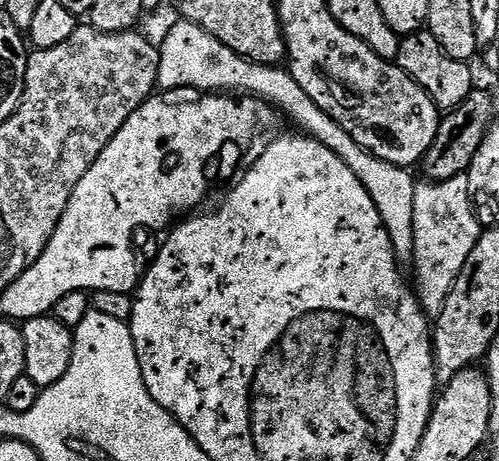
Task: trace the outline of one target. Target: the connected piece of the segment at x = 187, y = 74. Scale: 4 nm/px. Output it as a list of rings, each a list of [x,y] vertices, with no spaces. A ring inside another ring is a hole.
[[[182,18],[176,19],[176,21],[176,24],[164,34],[163,41],[158,41],[157,44],[159,50],[158,87],[164,88],[167,92],[175,92],[178,88],[196,88],[196,93],[199,94],[258,96],[260,100],[265,100],[278,109],[282,115],[284,112],[299,127],[296,129],[302,130],[317,142],[329,146],[329,150],[333,150],[333,154],[337,154],[337,158],[341,158],[341,162],[345,162],[345,166],[349,166],[349,170],[353,170],[353,174],[357,174],[361,186],[365,186],[369,198],[373,198],[373,206],[377,206],[377,214],[381,214],[381,222],[385,226],[385,230],[389,230],[389,242],[393,242],[396,260],[400,265],[410,265],[415,258],[413,254],[413,194],[417,183],[416,177],[411,177],[412,173],[408,169],[393,166],[389,162],[377,158],[372,152],[366,152],[357,142],[353,142],[351,135],[345,130],[341,130],[341,126],[337,122],[333,122],[333,118],[329,118],[329,114],[325,114],[325,110],[321,110],[321,106],[317,106],[317,102],[313,102],[313,98],[309,98],[309,94],[305,94],[305,90],[301,90],[301,86],[297,86],[297,82],[286,67],[258,64],[252,60],[241,58],[233,50],[229,50],[229,46],[217,42],[217,38],[213,38],[213,34],[201,30],[201,26]]]

